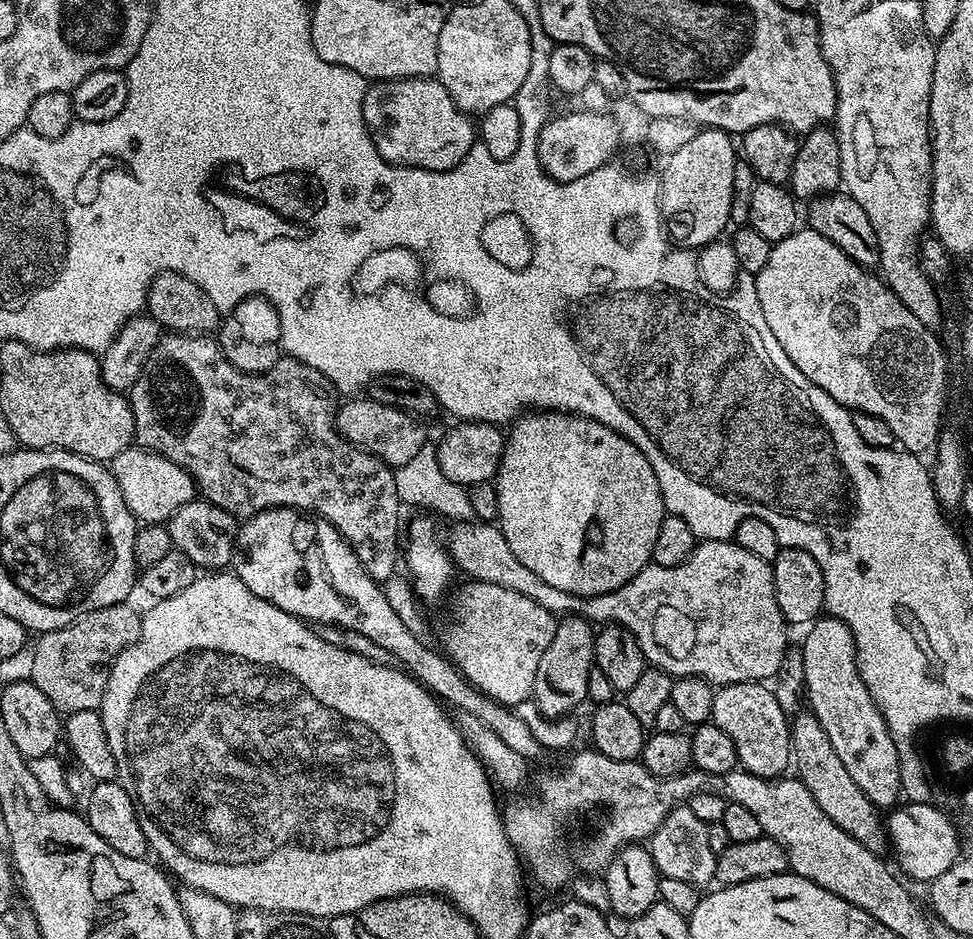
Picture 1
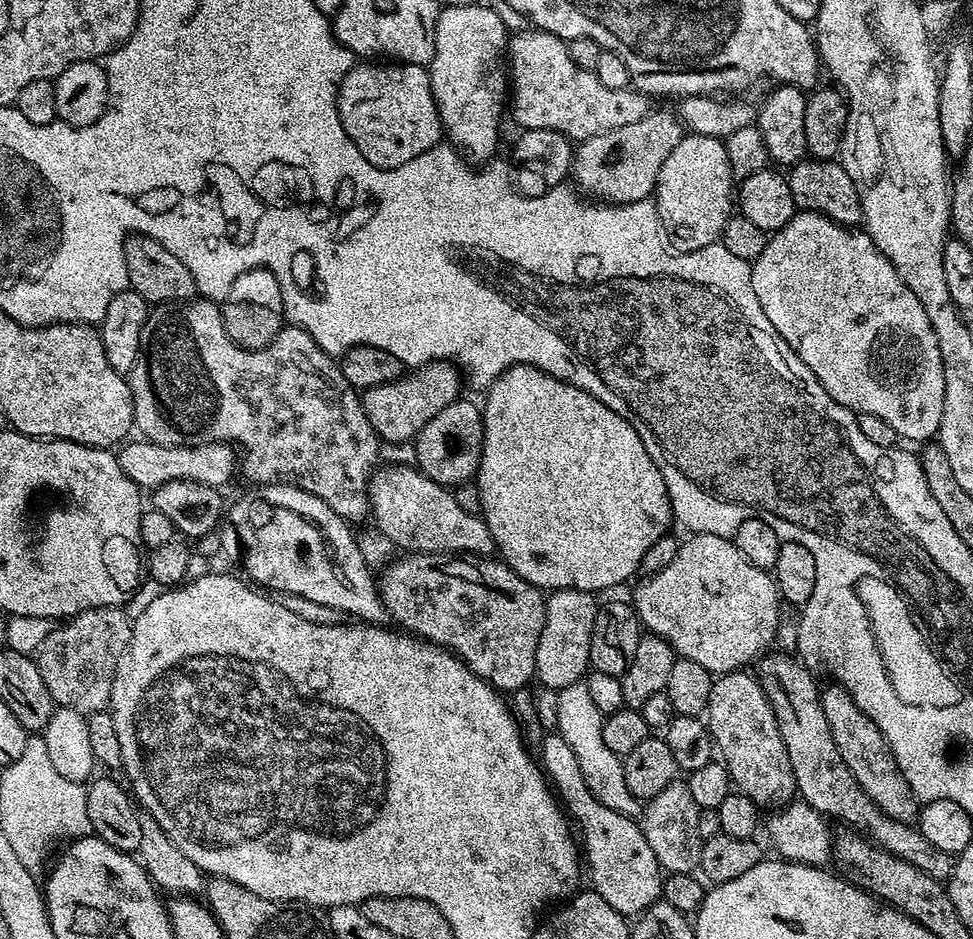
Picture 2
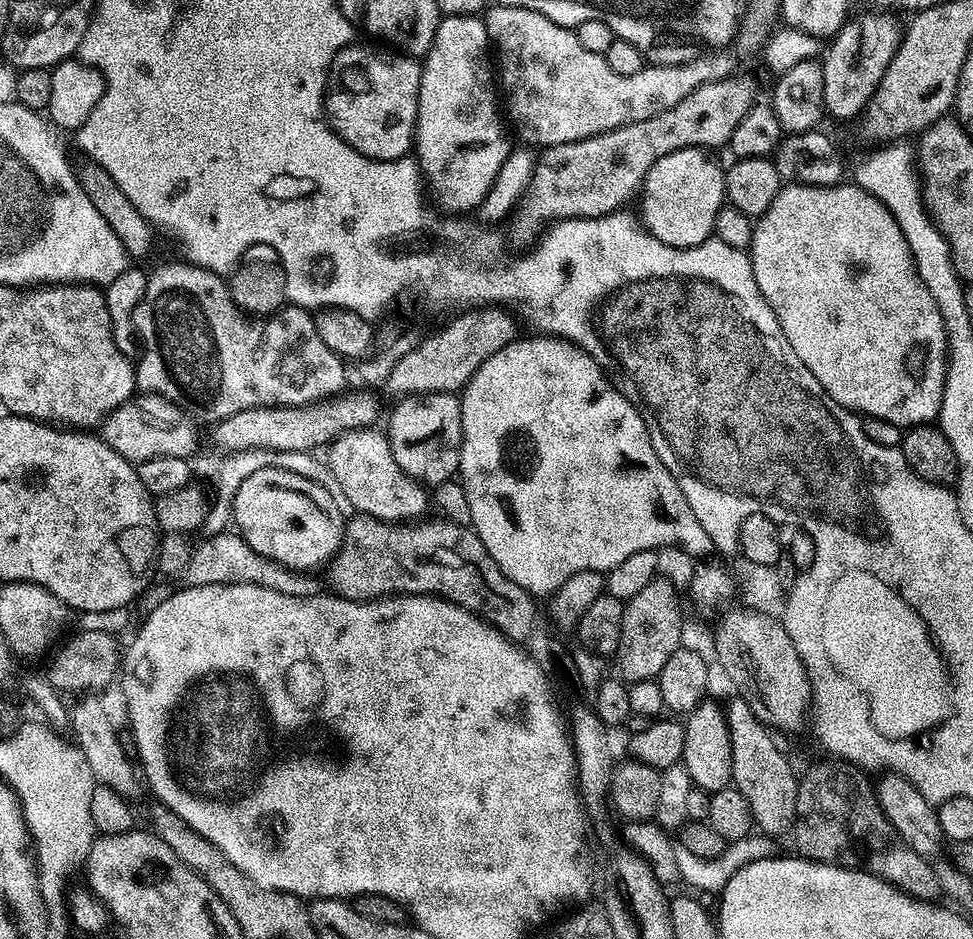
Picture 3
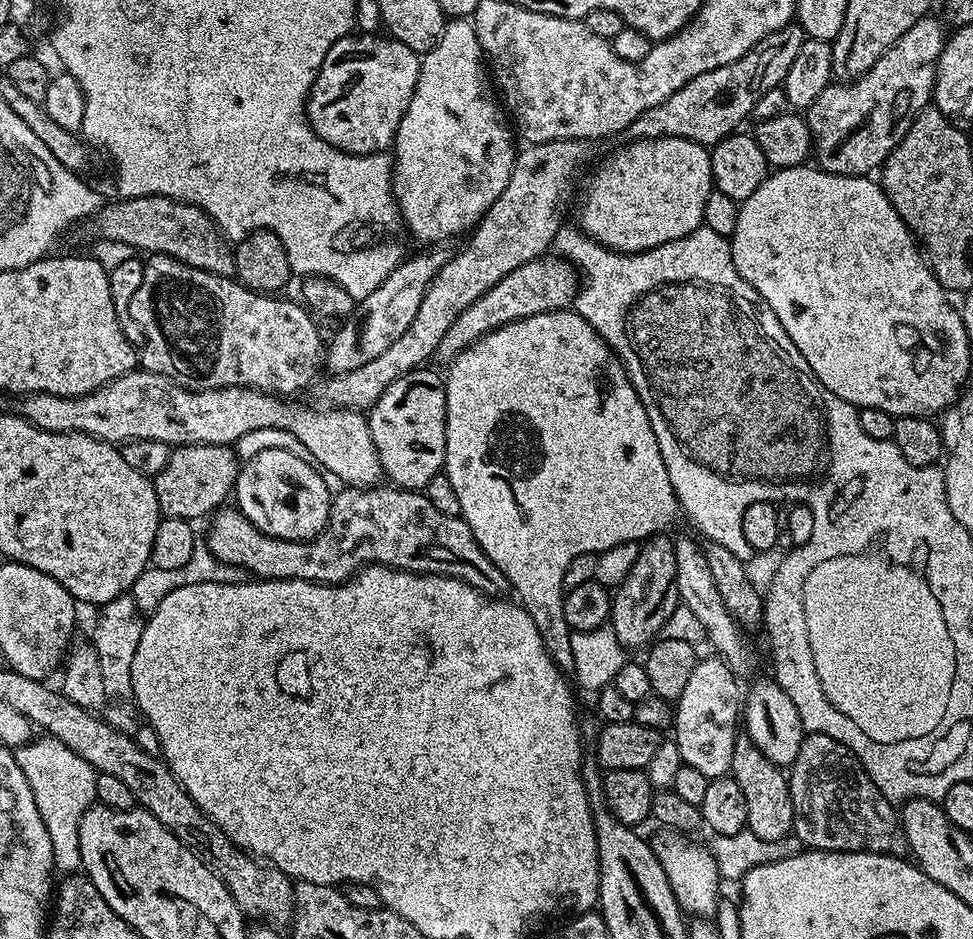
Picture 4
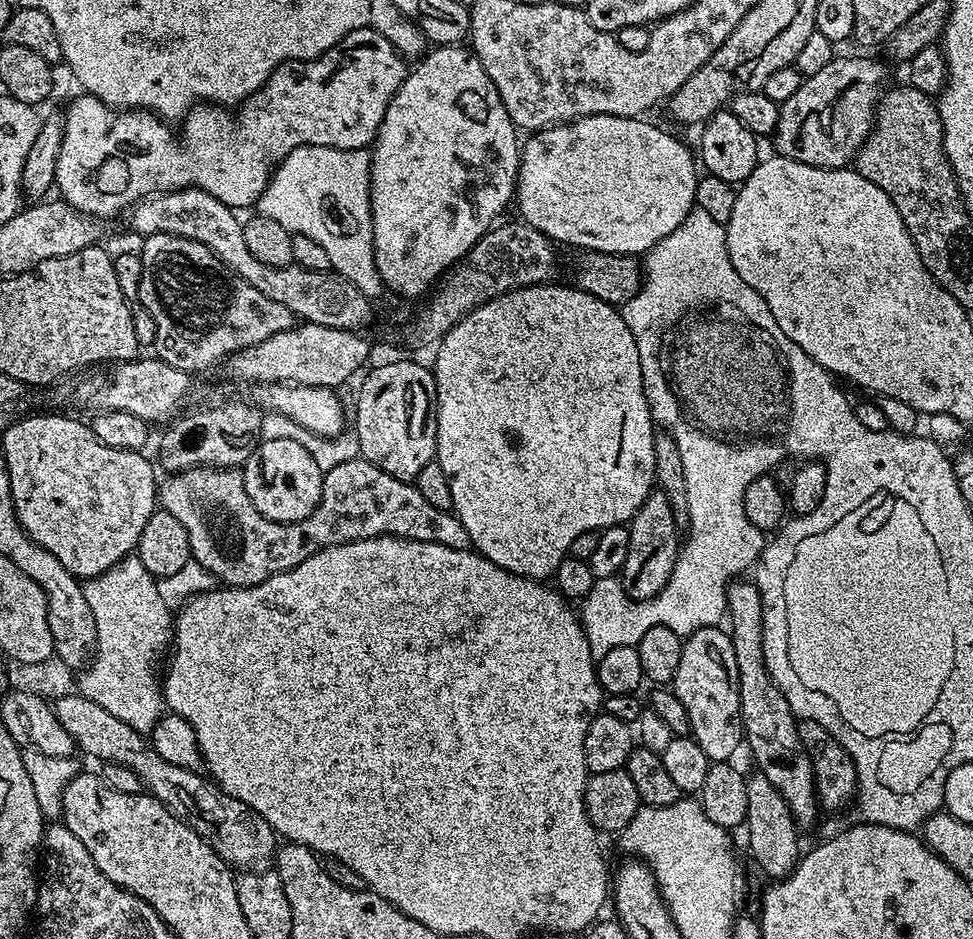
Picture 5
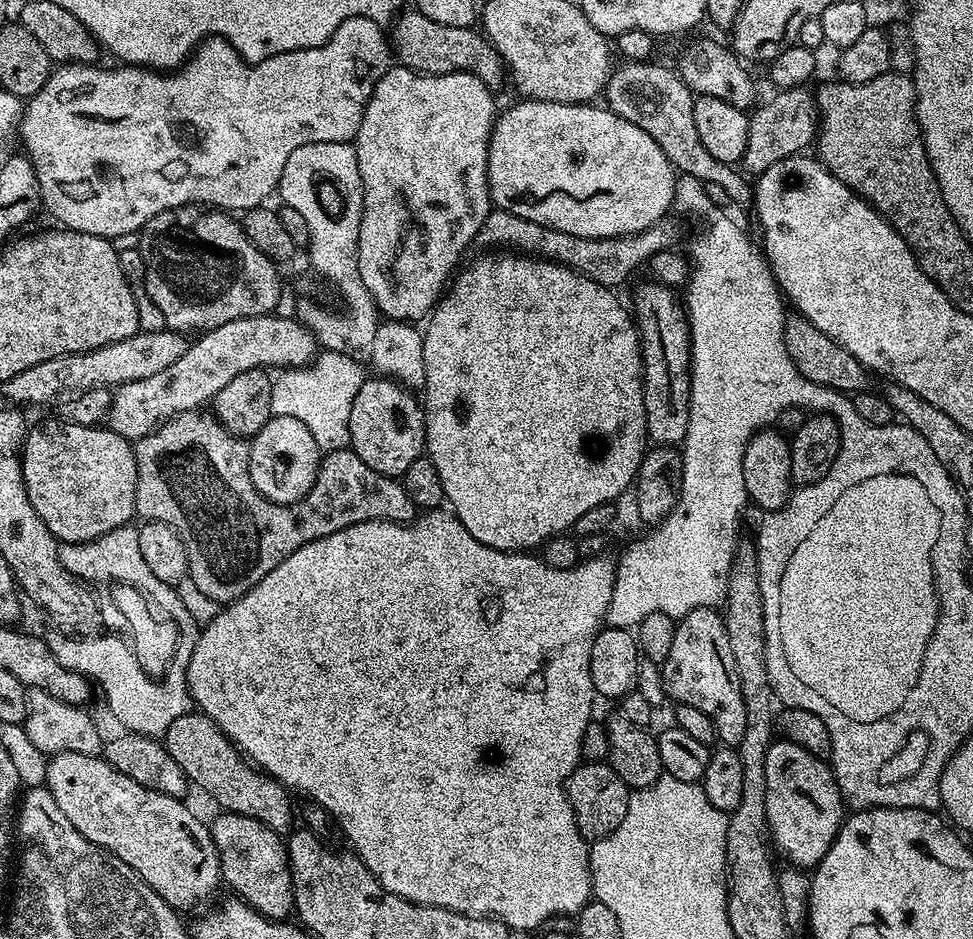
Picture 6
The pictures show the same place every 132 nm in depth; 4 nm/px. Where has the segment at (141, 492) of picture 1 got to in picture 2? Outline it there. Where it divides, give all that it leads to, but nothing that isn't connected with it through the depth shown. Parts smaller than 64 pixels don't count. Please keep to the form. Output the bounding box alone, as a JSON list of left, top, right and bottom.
[118,438,238,490]

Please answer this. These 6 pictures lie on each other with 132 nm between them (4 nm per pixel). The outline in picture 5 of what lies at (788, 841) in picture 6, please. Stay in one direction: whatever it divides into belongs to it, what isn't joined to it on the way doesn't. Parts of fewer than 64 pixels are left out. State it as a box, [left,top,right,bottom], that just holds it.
[726,578,818,825]

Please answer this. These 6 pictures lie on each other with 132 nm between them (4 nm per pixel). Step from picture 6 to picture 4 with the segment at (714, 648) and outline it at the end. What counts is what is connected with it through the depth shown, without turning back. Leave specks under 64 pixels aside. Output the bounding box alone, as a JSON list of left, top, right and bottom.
[674,655,742,780]

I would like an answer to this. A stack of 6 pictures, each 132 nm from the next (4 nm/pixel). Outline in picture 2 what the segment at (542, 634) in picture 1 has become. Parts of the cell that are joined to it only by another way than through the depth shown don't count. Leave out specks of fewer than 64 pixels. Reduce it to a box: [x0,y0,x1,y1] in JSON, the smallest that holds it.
[378,552,545,694]

